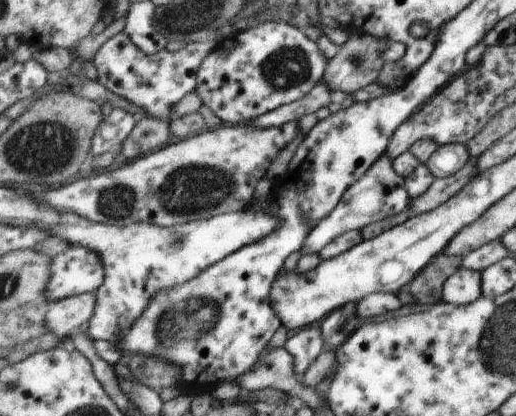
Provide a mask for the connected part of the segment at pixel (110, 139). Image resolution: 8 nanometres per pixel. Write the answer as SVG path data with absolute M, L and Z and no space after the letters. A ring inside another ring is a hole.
M118 107L112 108L101 121L91 141L91 152L96 156L106 151L116 151L126 136L136 127L137 117Z

